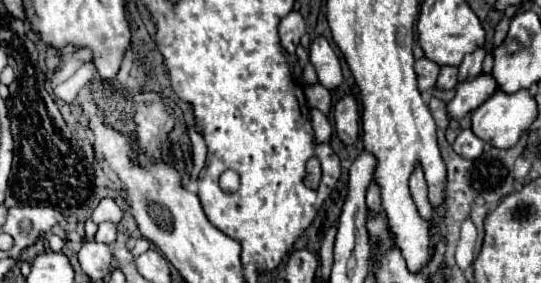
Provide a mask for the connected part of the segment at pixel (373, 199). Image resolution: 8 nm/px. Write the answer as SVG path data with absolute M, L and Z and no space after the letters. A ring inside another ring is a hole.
M370 184L366 190L366 204L370 208L370 214L378 214L380 210L380 190L376 184Z

